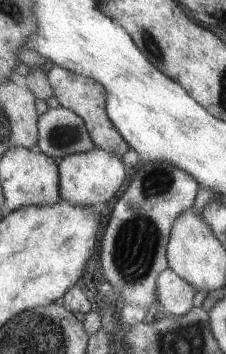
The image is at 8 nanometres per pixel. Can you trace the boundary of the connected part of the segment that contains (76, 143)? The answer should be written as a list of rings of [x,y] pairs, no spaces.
[[[63,107],[48,108],[39,115],[37,129],[36,149],[57,161],[94,147],[83,120]]]

